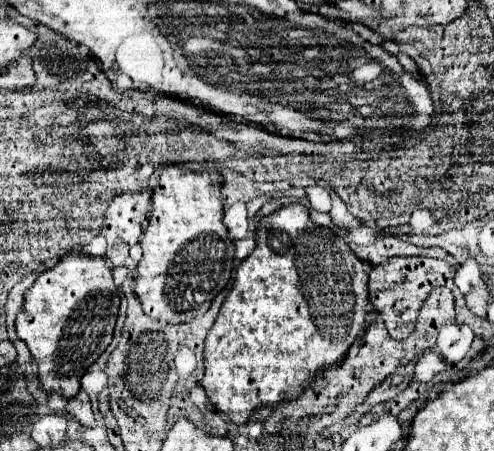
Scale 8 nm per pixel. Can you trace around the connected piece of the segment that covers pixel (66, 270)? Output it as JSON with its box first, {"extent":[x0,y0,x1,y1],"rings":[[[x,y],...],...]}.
{"extent":[16,253,120,399],"rings":[[[80,253],[64,255],[54,269],[44,271],[26,291],[24,307],[16,315],[16,335],[28,345],[38,365],[38,381],[48,395],[62,395],[64,399],[72,399],[78,395],[82,375],[112,341],[118,305],[120,305],[120,291],[116,289],[112,281],[112,271],[106,267],[104,259]]]}

